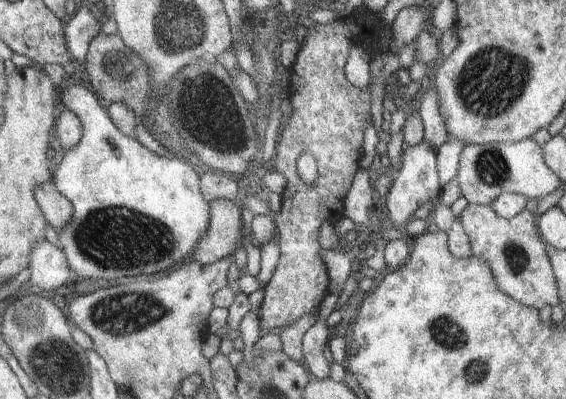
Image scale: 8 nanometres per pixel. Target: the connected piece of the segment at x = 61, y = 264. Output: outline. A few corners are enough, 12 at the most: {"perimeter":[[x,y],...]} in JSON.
{"perimeter":[[46,239],[33,248],[32,288],[48,296],[68,282],[64,251]]}

